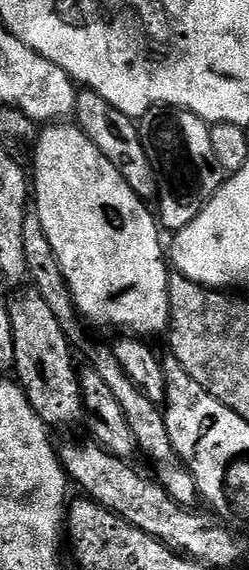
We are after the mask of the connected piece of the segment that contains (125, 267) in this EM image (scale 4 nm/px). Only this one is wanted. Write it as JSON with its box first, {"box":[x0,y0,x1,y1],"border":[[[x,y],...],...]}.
{"box":[31,121,171,337],"border":[[[57,121],[46,126],[38,134],[37,146],[33,151],[31,164],[31,191],[35,196],[35,209],[39,213],[39,221],[43,221],[43,233],[47,233],[47,241],[51,241],[51,249],[55,249],[55,257],[63,269],[63,277],[67,277],[67,285],[71,289],[75,305],[81,310],[82,319],[88,321],[94,328],[96,328],[95,326],[126,327],[129,330],[126,332],[133,337],[149,337],[145,335],[157,335],[160,331],[162,334],[169,326],[169,277],[171,274],[166,248],[164,246],[161,248],[162,228],[159,226],[154,212],[152,215],[145,208],[148,207],[146,200],[140,199],[131,189],[131,185],[127,185],[127,181],[121,176],[119,169],[115,169],[115,165],[111,165],[111,161],[107,161],[107,157],[103,157],[103,153],[99,153],[99,149],[95,149],[95,145],[86,137],[80,126],[68,127],[69,125],[68,122]]]}

